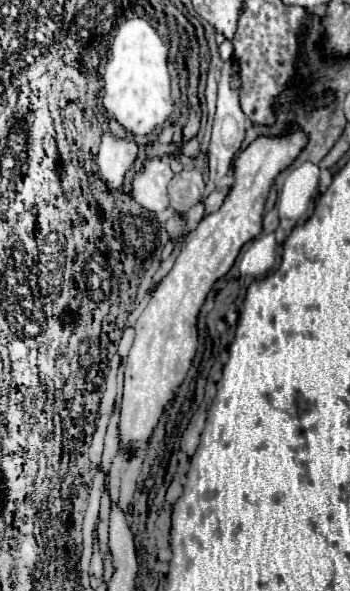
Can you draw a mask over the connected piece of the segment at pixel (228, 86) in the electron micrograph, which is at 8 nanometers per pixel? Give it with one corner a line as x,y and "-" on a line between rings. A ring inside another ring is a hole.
233,59
223,63
221,69
221,81
219,81
219,97
217,97
217,111
213,119
213,131
211,131
211,143
209,143
209,181
207,181
207,193
217,187
217,181
229,175
231,163
235,155
241,149
241,143
245,139
245,129
249,127
247,117
243,115
239,107
239,69

